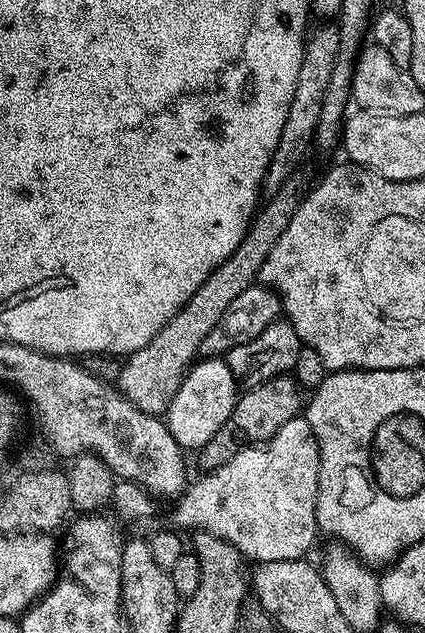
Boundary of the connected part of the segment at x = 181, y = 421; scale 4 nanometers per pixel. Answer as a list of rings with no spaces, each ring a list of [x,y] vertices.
[[[217,357],[199,359],[187,370],[177,395],[169,403],[165,414],[167,429],[177,439],[180,449],[184,451],[202,450],[205,443],[221,431],[225,419],[233,411],[237,400],[237,386],[233,379],[233,371],[229,371],[226,360]]]

